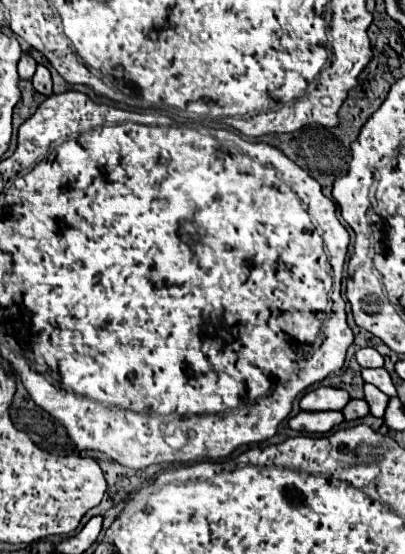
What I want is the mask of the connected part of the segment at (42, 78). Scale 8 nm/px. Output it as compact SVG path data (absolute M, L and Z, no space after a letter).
M46 66L36 68L36 74L32 78L32 86L36 92L40 92L44 96L52 96L52 78L50 78L50 72Z

